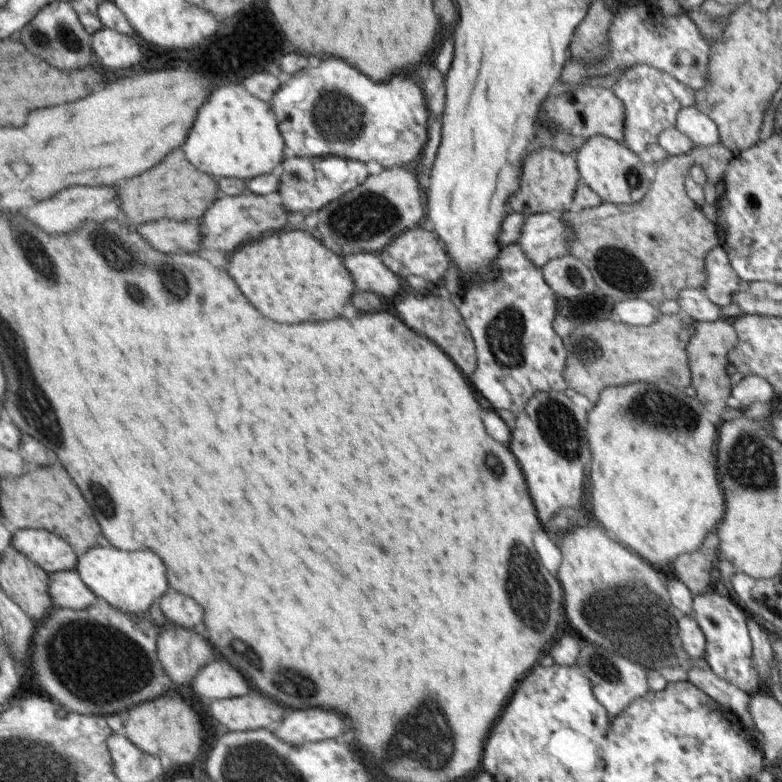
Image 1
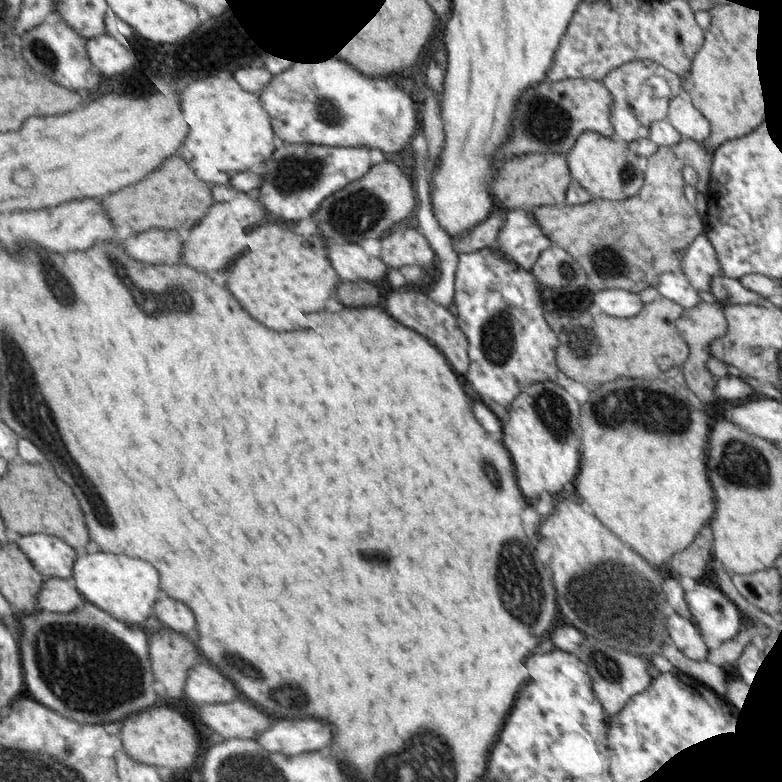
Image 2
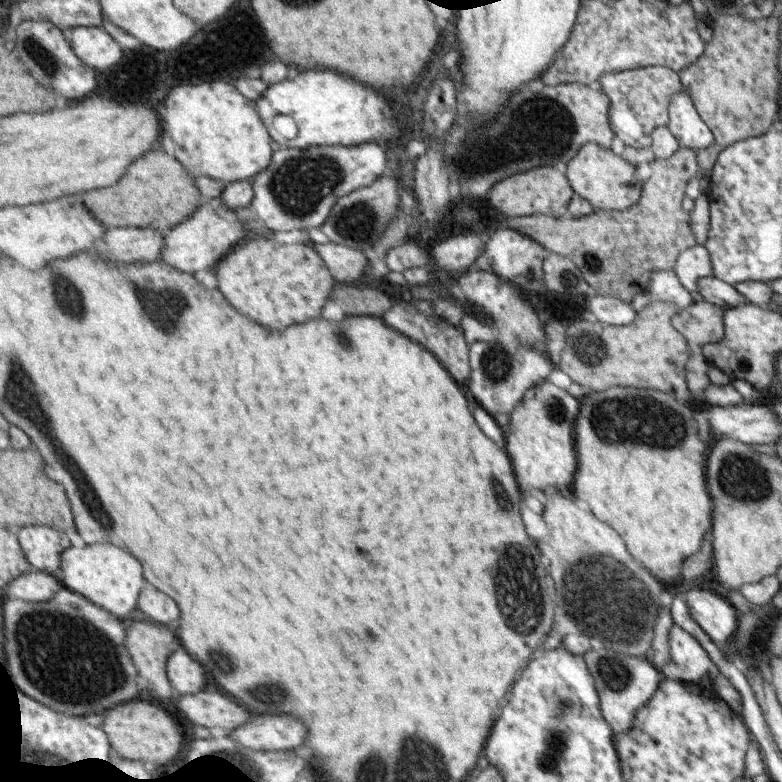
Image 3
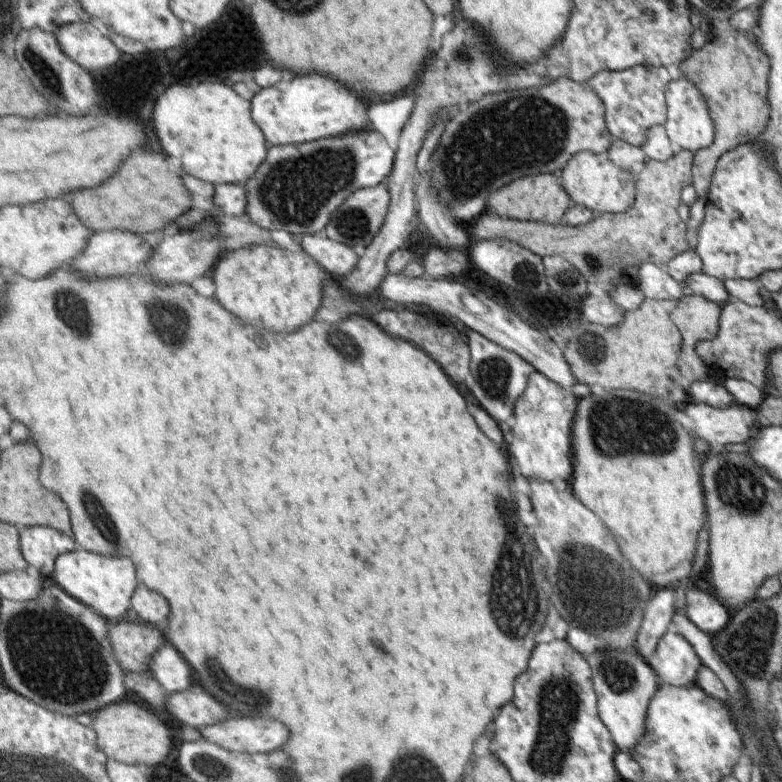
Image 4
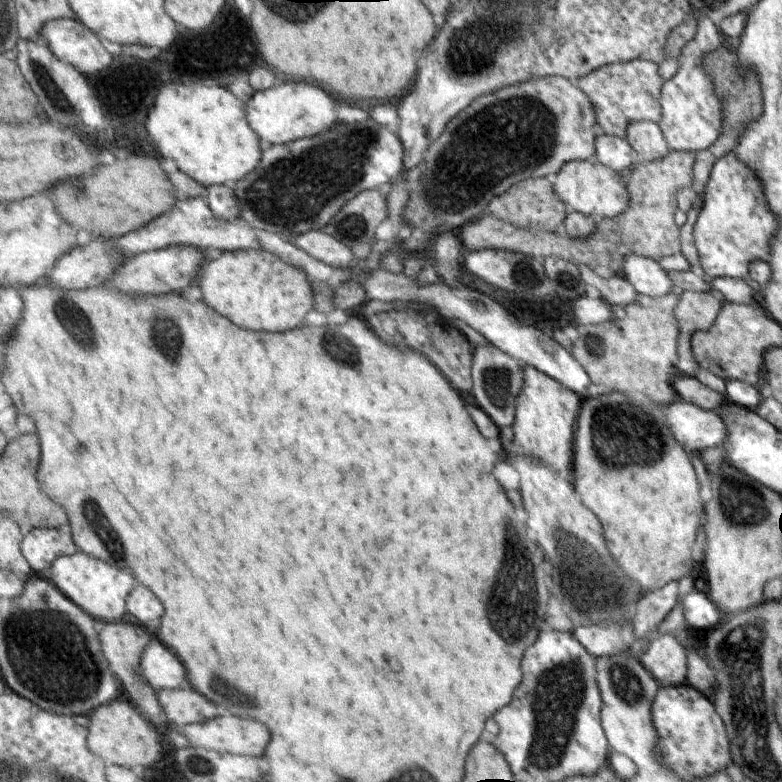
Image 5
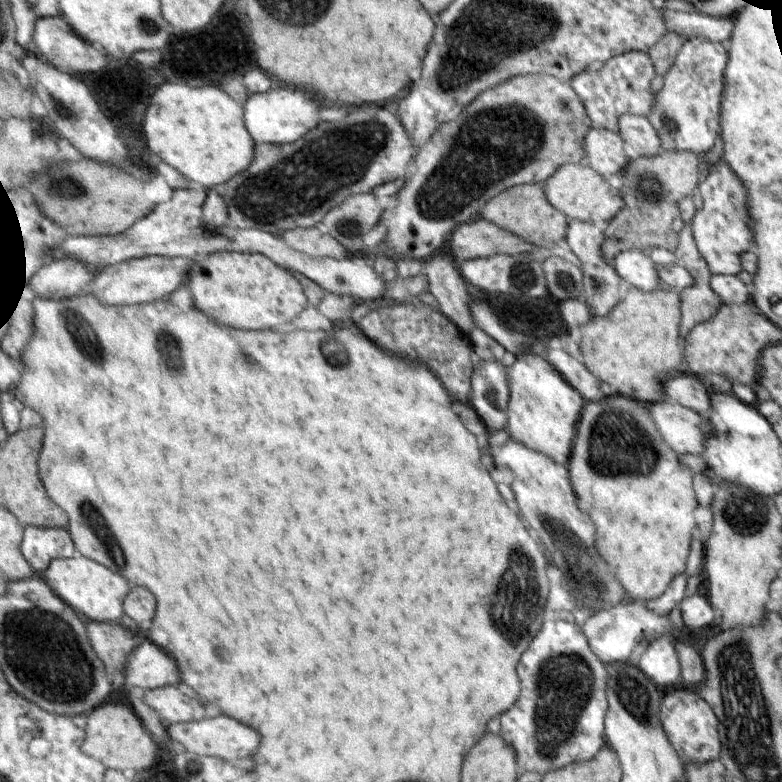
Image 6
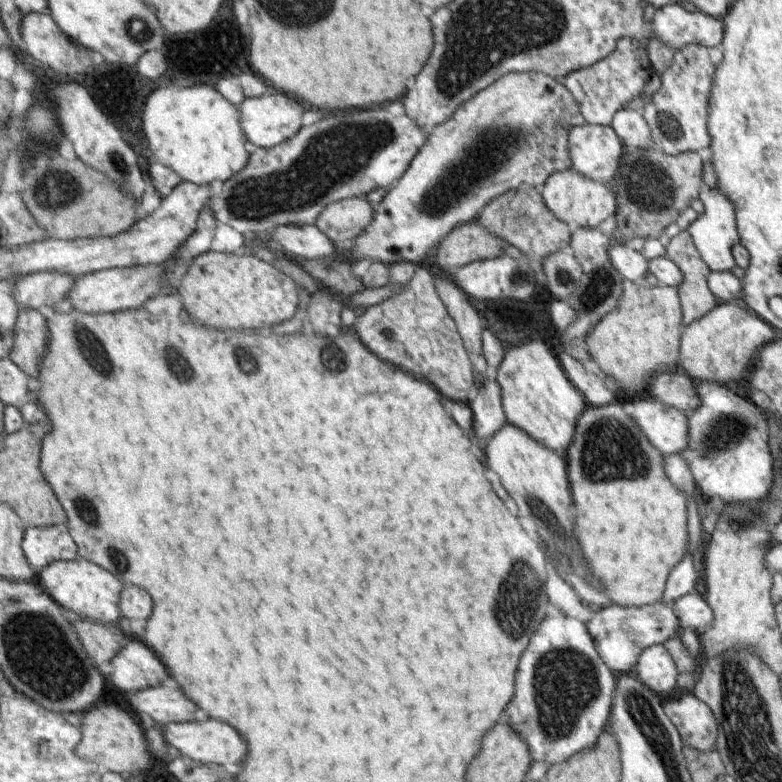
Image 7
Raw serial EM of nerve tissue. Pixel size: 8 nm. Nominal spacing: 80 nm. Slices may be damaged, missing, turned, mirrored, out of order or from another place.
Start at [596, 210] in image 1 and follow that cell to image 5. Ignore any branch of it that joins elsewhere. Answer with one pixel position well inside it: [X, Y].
[647, 229]

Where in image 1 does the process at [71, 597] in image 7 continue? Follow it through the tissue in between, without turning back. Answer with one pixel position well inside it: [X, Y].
[133, 582]

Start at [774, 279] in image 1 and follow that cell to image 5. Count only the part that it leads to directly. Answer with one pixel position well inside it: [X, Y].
[734, 228]

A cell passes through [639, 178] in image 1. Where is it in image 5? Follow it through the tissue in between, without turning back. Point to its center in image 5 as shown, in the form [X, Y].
[587, 188]

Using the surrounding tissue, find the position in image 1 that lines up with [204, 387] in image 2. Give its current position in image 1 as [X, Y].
[199, 380]

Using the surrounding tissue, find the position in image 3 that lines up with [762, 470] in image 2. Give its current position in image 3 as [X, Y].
[767, 477]

